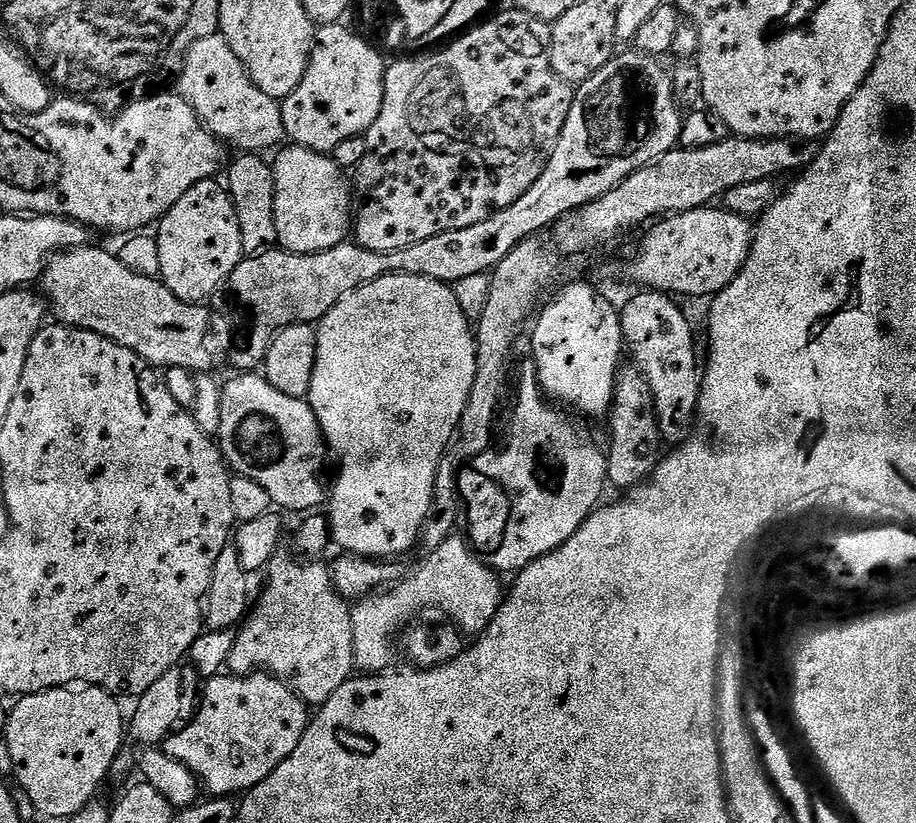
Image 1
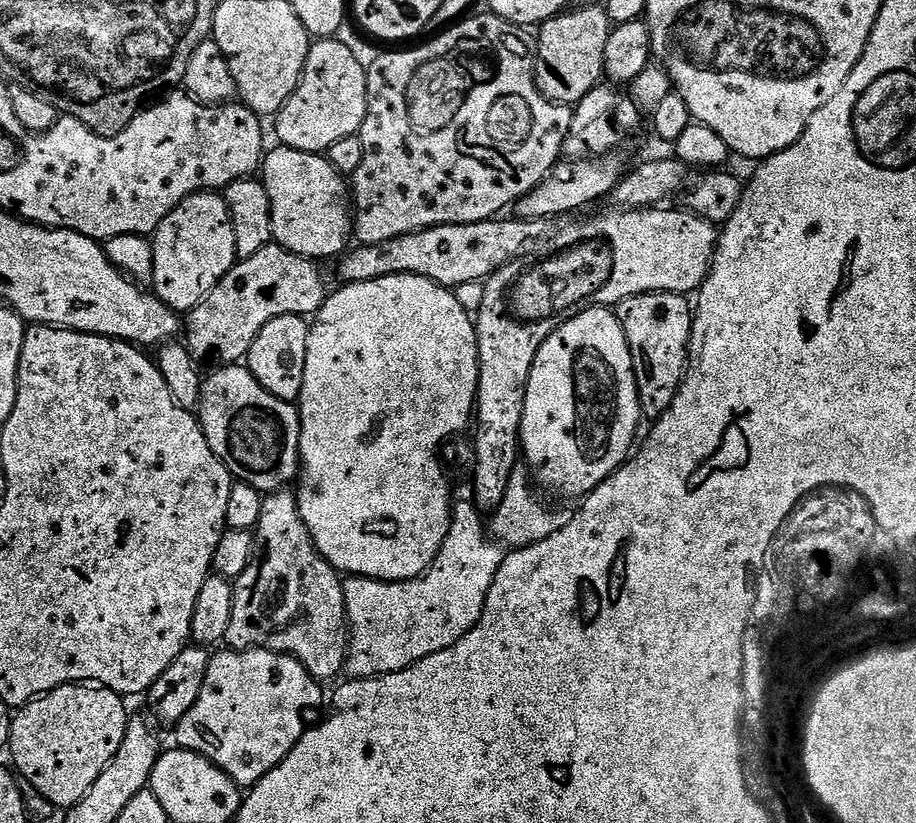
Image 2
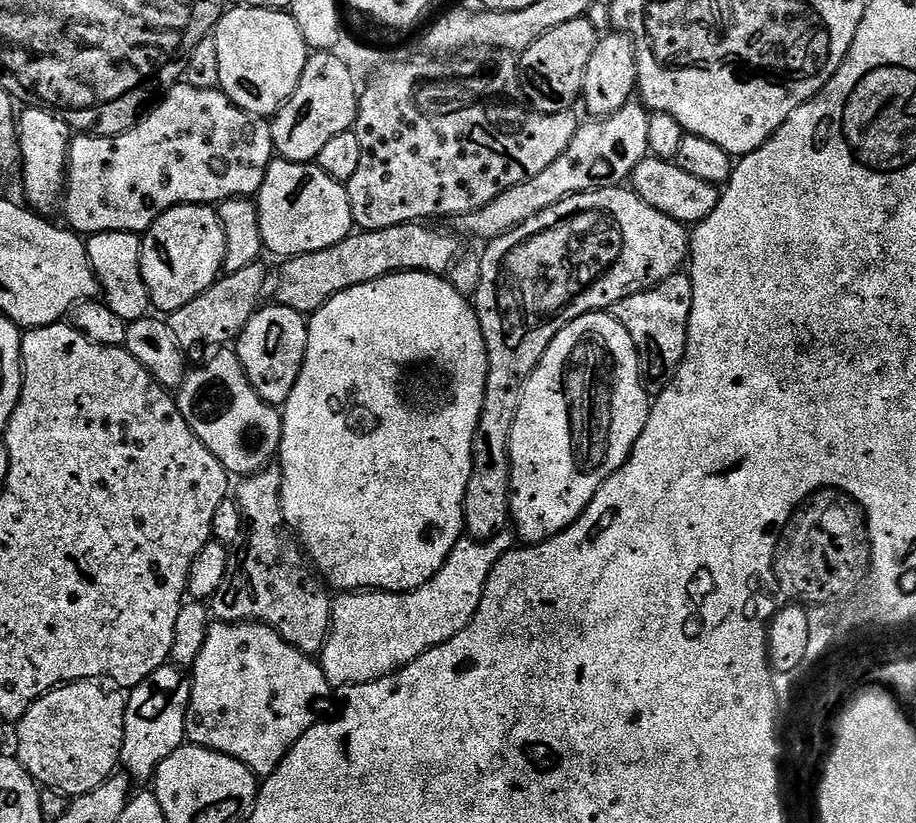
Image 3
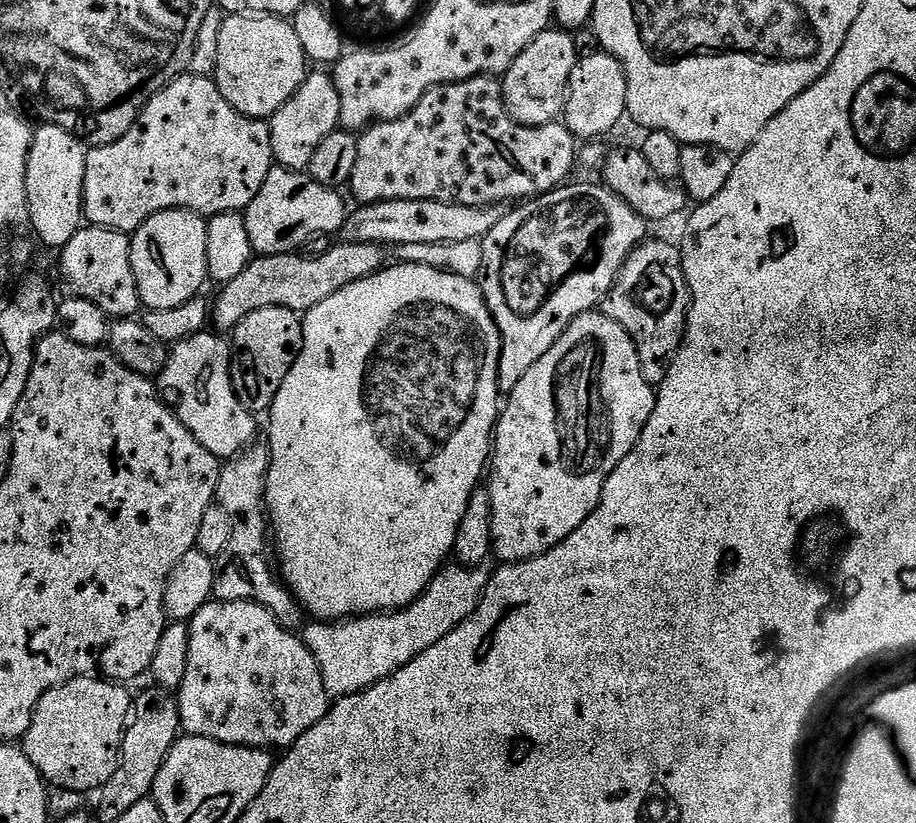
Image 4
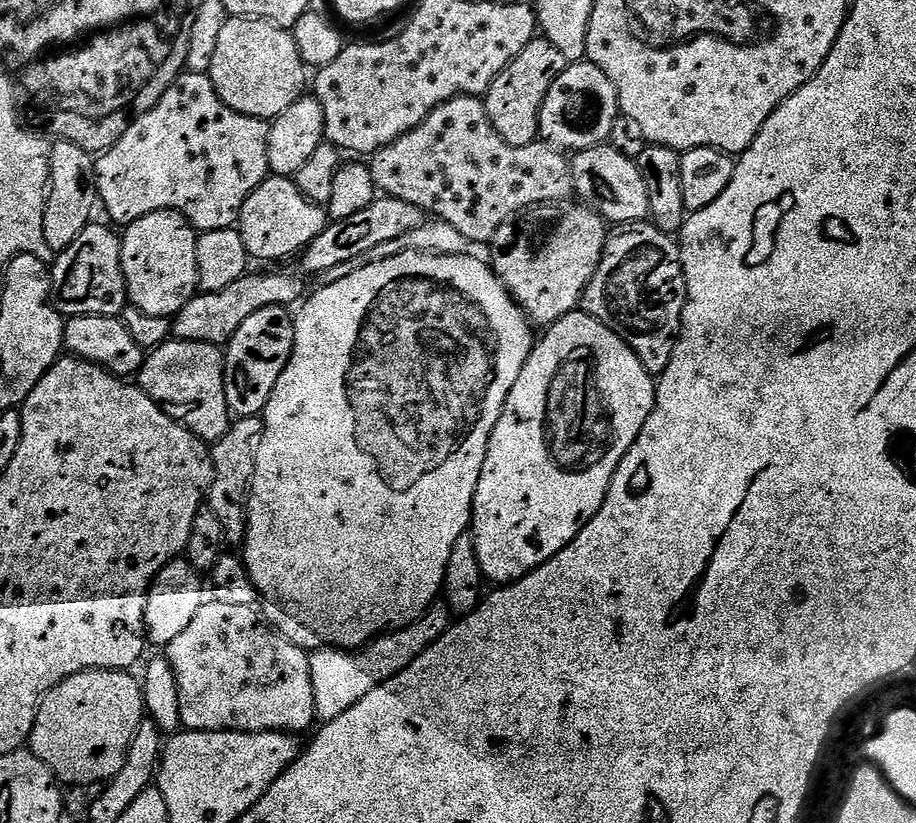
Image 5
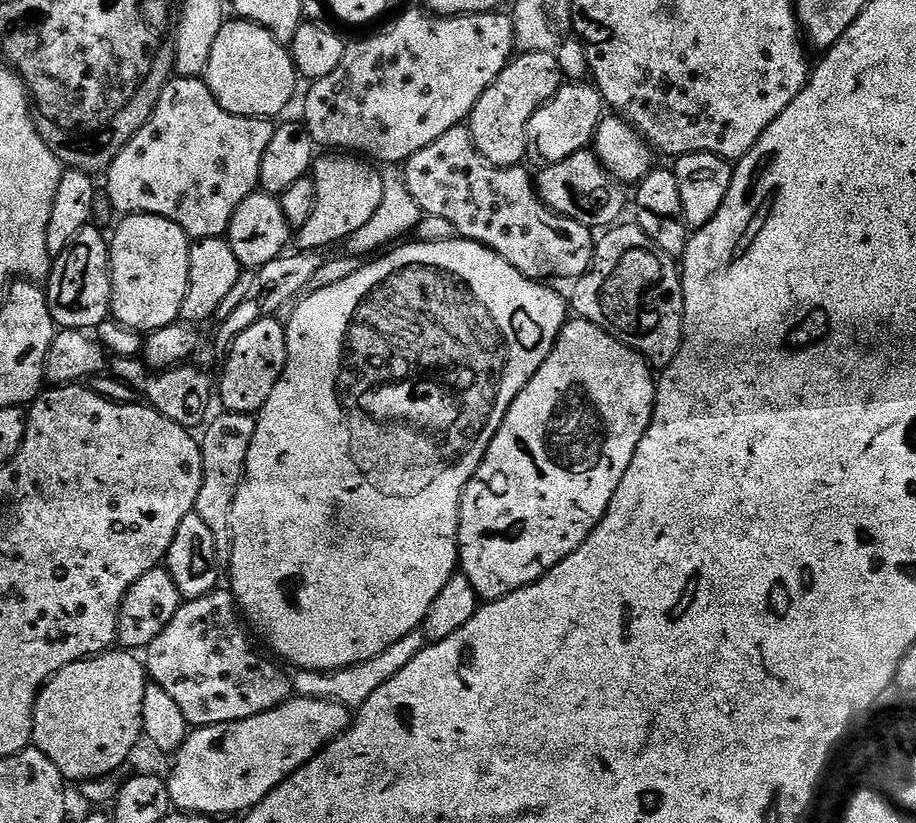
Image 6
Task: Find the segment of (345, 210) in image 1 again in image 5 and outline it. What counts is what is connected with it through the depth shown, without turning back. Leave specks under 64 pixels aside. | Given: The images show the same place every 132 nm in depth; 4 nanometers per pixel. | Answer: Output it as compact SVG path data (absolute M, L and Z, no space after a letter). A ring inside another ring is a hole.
M269 175L252 191L250 198L246 198L240 211L238 231L253 261L284 260L303 253L329 223L329 213L313 200L307 200L302 190L298 190L295 179Z

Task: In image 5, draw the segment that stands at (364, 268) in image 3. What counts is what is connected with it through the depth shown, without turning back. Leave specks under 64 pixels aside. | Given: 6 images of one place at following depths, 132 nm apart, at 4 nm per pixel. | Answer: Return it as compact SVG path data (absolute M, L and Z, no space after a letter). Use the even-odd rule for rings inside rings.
M260 272L257 276L252 275L246 274L230 282L226 290L200 292L193 296L190 302L186 302L186 306L182 306L180 312L171 317L172 336L178 340L197 340L224 346L232 339L238 326L242 326L242 322L250 318L250 314L258 314L258 310L266 306L295 305L305 295L304 284L296 276L287 276L284 272Z

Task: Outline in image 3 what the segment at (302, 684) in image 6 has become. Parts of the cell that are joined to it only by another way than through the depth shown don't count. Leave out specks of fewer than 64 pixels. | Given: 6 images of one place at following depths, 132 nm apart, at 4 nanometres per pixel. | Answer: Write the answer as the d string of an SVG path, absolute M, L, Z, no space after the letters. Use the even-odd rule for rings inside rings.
M508 530L489 540L461 538L446 558L442 570L438 570L438 574L434 574L430 582L409 592L361 590L339 593L332 602L332 625L328 637L324 648L318 653L319 666L333 689L346 688L349 684L374 682L399 668L405 668L407 664L414 662L414 658L426 654L426 650L450 642L450 638L454 638L454 634L458 634L474 618L480 608L490 570L494 570L494 566L507 552L513 551L512 540L514 541L513 533Z

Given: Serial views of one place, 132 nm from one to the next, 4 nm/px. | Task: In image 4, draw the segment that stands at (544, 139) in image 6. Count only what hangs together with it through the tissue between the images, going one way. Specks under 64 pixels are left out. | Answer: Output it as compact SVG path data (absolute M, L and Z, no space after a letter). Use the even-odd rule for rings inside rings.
M603 50L595 51L590 53L589 56L581 55L577 59L574 70L570 74L568 97L564 99L564 111L562 113L562 123L572 131L573 136L581 141L588 140L584 142L596 142L599 136L604 136L607 132L614 131L619 126L620 119L625 119L628 111L628 103L626 102L628 83L622 66L608 52Z

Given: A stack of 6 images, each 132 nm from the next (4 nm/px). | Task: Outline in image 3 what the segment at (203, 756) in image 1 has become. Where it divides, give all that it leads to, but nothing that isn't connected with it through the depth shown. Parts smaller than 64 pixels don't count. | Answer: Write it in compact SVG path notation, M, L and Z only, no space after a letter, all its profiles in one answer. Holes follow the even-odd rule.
M245 622L242 624L209 623L206 642L202 642L202 654L198 654L196 663L190 669L190 679L192 682L192 693L190 694L190 702L188 703L186 730L184 731L187 743L226 754L230 758L242 762L258 778L267 778L270 774L274 774L274 770L280 765L282 758L286 758L286 754L294 746L294 742L298 742L298 738L302 738L302 734L306 734L306 730L310 730L313 724L317 723L318 716L312 713L312 707L319 700L326 699L330 694L333 695L334 692L332 685L329 684L326 678L326 674L313 657L307 656L304 652L299 652L295 643L285 640L273 628L268 628L265 624L255 622Z

